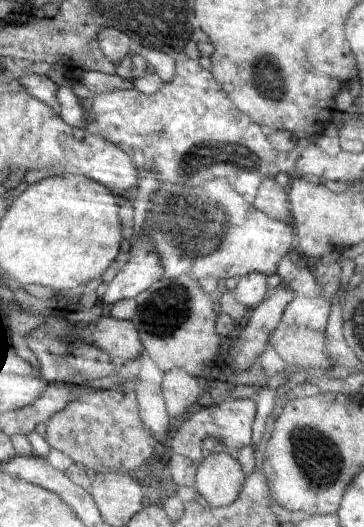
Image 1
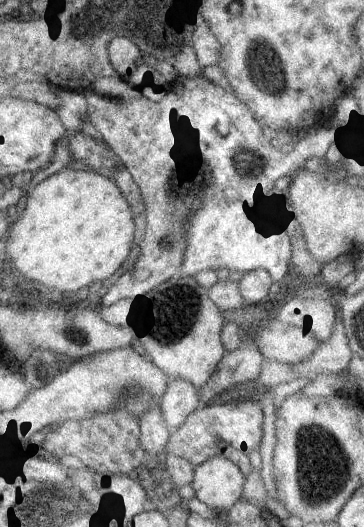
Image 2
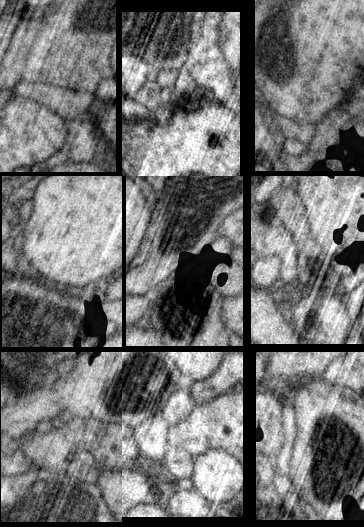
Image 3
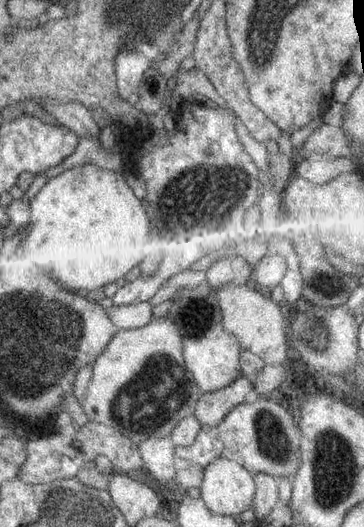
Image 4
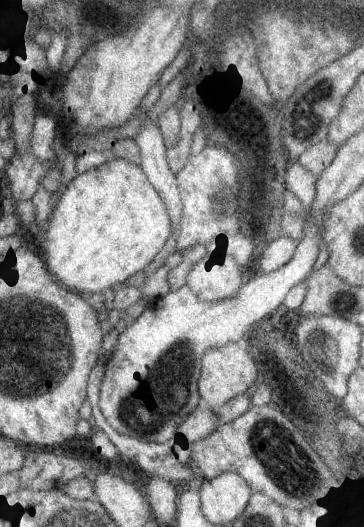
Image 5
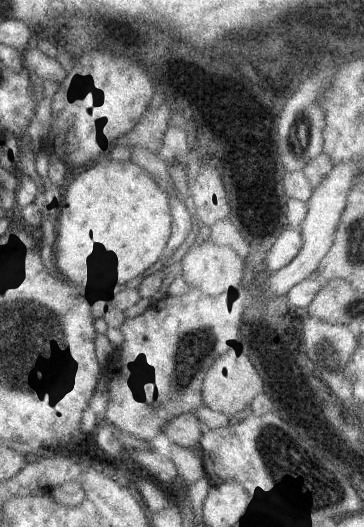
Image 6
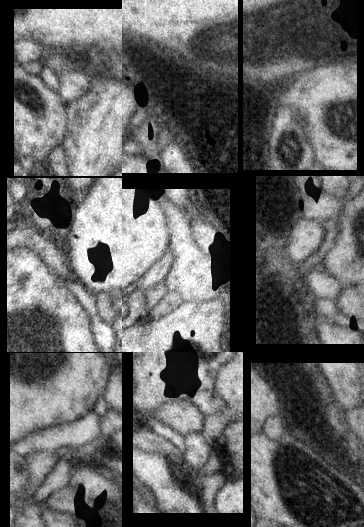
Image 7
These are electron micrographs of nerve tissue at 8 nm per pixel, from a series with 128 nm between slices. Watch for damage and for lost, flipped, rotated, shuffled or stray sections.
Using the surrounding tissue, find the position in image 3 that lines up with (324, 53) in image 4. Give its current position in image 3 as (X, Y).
(342, 47)

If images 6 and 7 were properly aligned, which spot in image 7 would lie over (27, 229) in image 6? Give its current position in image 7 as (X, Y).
(34, 230)

